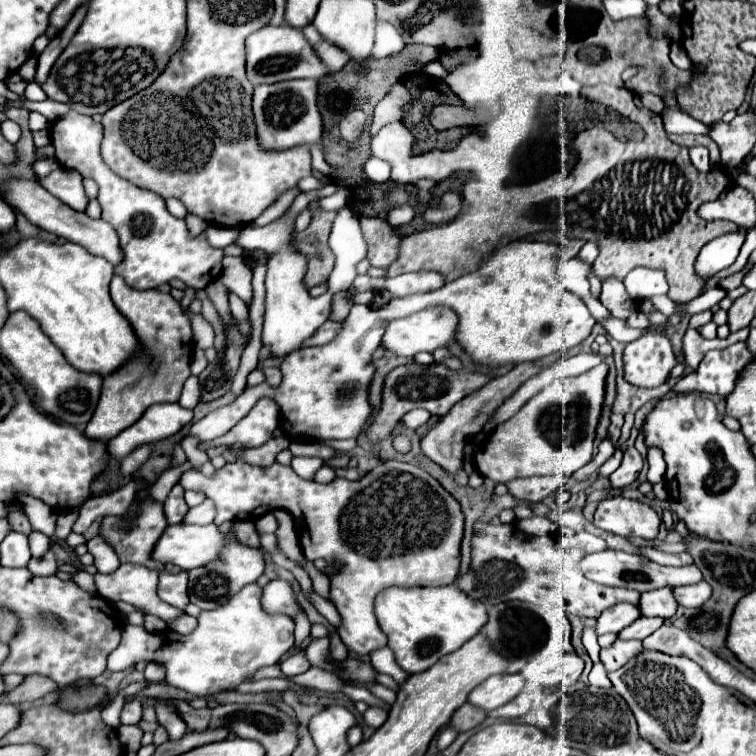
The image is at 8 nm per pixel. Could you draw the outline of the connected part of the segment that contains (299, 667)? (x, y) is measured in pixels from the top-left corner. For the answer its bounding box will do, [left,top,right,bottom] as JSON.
[280,650,310,676]

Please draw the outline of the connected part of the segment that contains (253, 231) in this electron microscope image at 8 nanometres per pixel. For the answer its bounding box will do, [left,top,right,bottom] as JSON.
[235,192,332,356]

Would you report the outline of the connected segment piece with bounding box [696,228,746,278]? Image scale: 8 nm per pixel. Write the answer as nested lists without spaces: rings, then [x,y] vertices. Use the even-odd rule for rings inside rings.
[[[740,228],[736,234],[720,236],[708,242],[696,260],[696,272],[700,272],[700,276],[704,278],[712,278],[716,272],[732,266],[744,244],[744,238],[746,230]]]

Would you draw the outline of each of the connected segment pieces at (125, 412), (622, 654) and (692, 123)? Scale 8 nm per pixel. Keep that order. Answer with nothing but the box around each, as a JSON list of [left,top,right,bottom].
[[86,276,194,442],[600,640,640,672],[662,94,710,134]]

